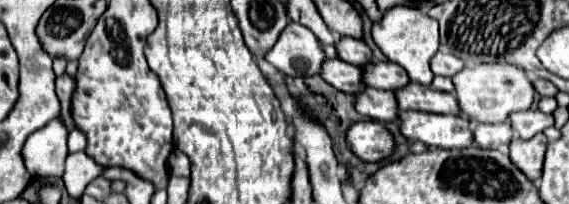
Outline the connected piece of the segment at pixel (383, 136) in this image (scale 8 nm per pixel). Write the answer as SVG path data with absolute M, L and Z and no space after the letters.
M360 121L348 127L346 143L362 161L380 161L392 153L394 139L388 129L376 121Z

